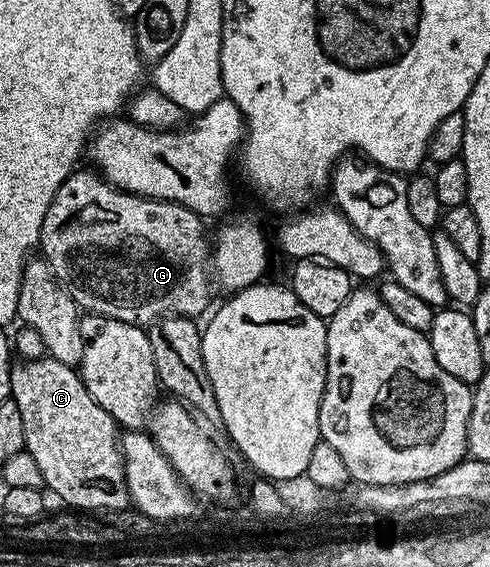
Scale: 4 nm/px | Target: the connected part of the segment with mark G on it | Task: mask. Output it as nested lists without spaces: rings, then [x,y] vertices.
[[[75,169],[60,185],[60,189],[56,189],[56,197],[52,197],[52,205],[48,205],[48,213],[44,213],[44,221],[38,234],[38,247],[40,252],[42,251],[41,258],[46,261],[70,298],[75,300],[83,312],[112,317],[116,321],[125,323],[134,323],[143,329],[171,315],[198,317],[198,314],[210,303],[210,291],[206,286],[212,283],[211,276],[208,274],[208,235],[206,239],[206,227],[202,224],[205,223],[203,216],[197,215],[192,209],[179,203],[170,203],[167,199],[148,199],[145,195],[131,195],[130,192],[121,191],[119,187],[103,179],[97,170],[82,170]]]

